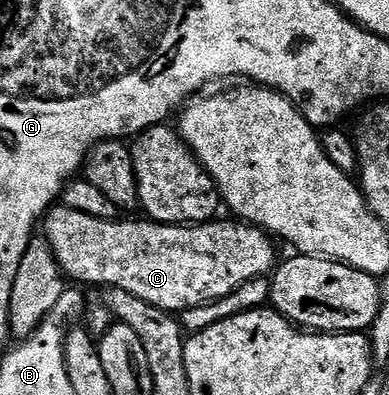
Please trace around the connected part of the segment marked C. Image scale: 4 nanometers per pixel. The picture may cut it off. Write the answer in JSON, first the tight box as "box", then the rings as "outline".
{"box":[41,204,277,312],"outline":[[[55,204],[42,219],[41,234],[43,230],[44,236],[47,237],[44,238],[46,246],[58,260],[59,267],[68,279],[76,278],[76,283],[88,282],[91,286],[103,286],[102,288],[116,286],[125,292],[133,292],[137,300],[145,300],[145,304],[153,304],[168,312],[182,312],[229,296],[249,280],[267,278],[277,265],[274,246],[276,243],[260,227],[242,220],[212,220],[202,224],[142,221],[110,222],[62,204]]]}

